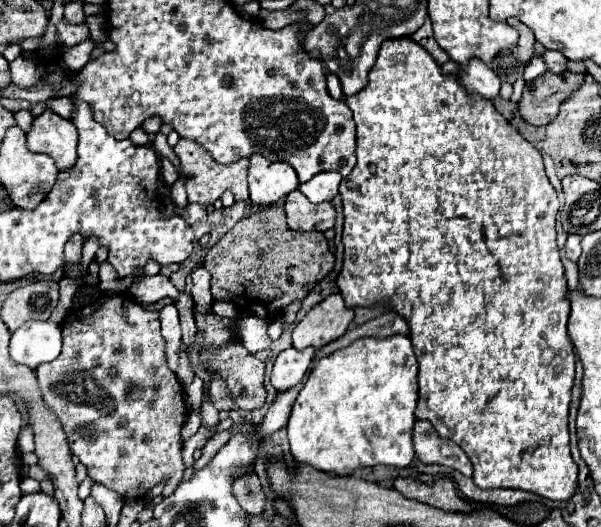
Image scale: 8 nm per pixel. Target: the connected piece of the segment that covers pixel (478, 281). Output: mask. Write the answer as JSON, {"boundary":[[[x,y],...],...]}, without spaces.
{"boundary":[[[410,38],[386,40],[378,52],[378,60],[368,74],[368,86],[352,98],[344,100],[356,122],[356,166],[340,184],[344,204],[344,266],[338,274],[338,288],[346,306],[386,304],[398,312],[410,326],[410,340],[420,364],[418,386],[420,398],[416,408],[418,420],[428,420],[440,438],[458,444],[474,466],[472,480],[478,488],[518,488],[534,492],[550,500],[568,500],[578,488],[578,466],[570,456],[568,444],[568,410],[574,386],[574,346],[566,332],[570,302],[566,300],[566,278],[556,244],[556,212],[560,208],[556,190],[544,172],[542,154],[508,124],[490,100],[472,96],[462,88],[456,76],[444,76],[434,58]]]}

